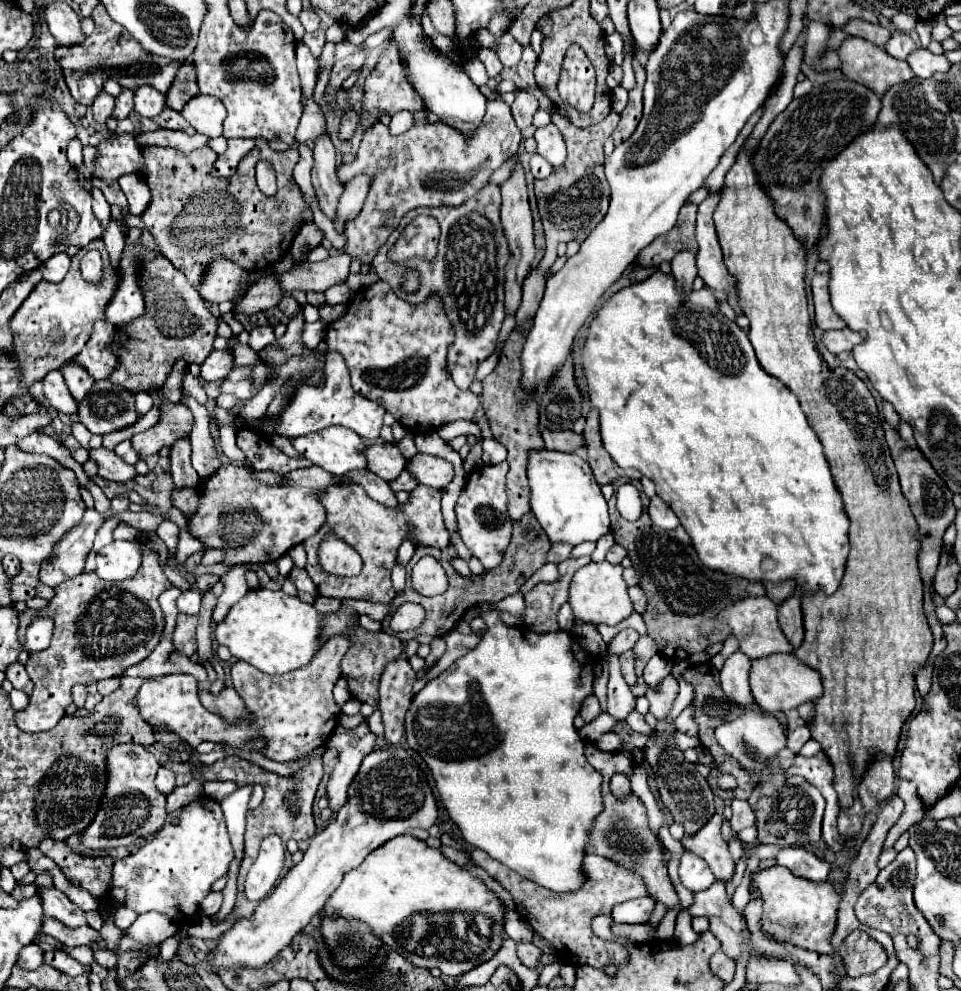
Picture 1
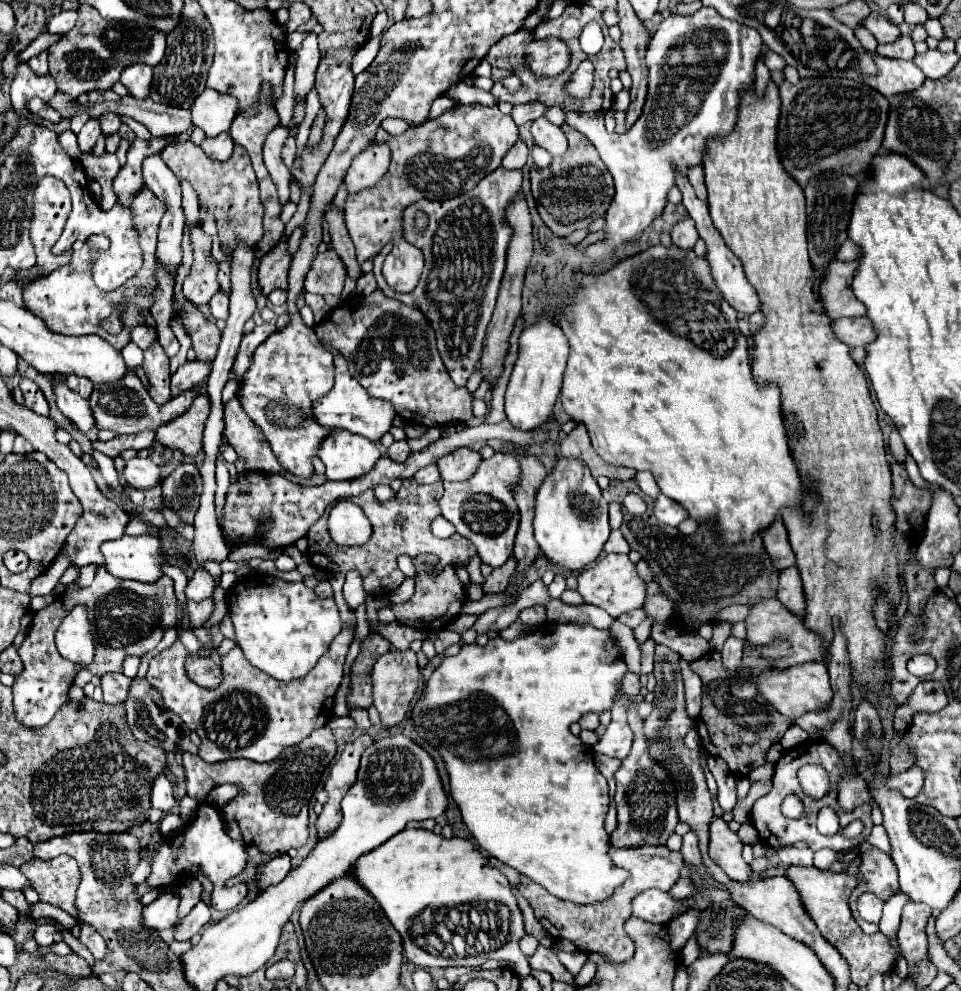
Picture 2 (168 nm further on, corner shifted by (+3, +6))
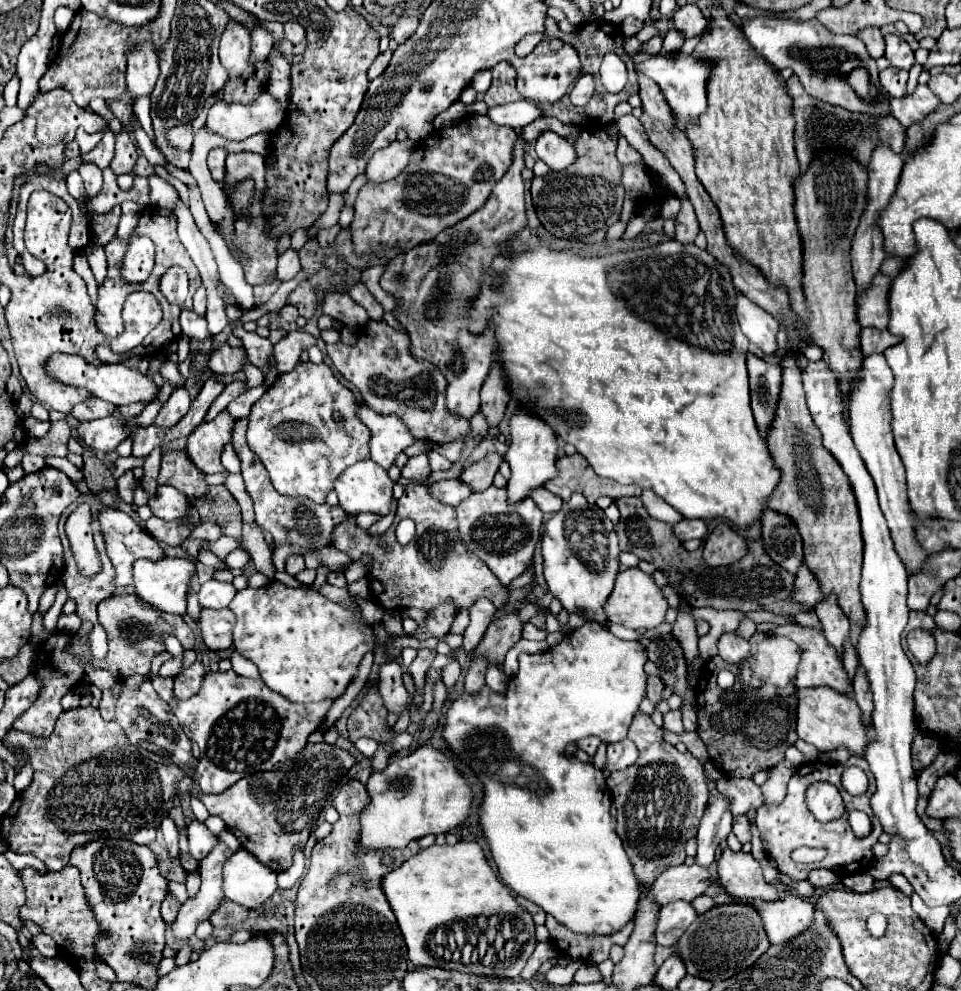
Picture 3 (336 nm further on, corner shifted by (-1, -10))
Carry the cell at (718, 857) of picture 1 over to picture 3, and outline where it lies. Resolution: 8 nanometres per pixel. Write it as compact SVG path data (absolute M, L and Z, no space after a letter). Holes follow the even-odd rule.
M730 848L722 850L718 860L718 876L728 894L744 900L744 898L760 898L760 900L776 900L778 892L774 886L766 884L762 878L760 864L746 852L734 852Z

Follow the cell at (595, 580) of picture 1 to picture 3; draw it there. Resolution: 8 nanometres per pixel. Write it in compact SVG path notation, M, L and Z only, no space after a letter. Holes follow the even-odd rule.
M626 568L626 570L618 572L614 590L604 604L604 614L606 614L608 622L620 624L620 626L632 628L632 630L656 628L658 624L664 622L666 610L668 610L668 604L666 604L666 598L662 596L662 590L654 584L652 576L644 574L640 568Z

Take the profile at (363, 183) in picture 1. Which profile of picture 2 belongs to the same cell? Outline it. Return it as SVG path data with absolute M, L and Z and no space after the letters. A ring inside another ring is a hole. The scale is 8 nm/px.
M388 144L368 146L366 150L362 150L354 158L354 162L352 162L352 166L346 174L344 184L346 184L348 192L356 194L362 188L374 186L386 174L388 166L390 166L390 148L388 148Z

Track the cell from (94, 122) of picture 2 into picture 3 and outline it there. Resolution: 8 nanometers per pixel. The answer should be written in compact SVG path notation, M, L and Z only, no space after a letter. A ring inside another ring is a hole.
M82 160L80 168L78 168L82 180L84 180L84 186L86 186L86 196L96 196L102 188L102 170L90 162L90 160Z

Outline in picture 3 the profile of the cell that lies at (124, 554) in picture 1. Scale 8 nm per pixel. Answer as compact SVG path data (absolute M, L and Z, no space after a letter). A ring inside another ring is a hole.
M160 558L160 560L136 560L132 566L134 572L134 592L144 602L174 614L186 614L186 590L190 584L190 576L196 572L190 560L180 558Z

